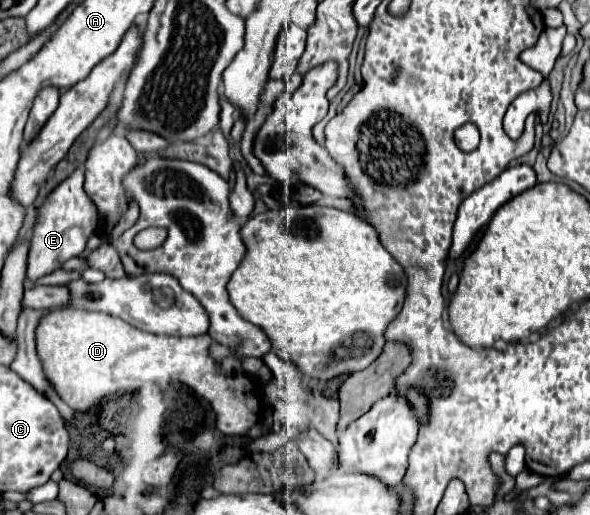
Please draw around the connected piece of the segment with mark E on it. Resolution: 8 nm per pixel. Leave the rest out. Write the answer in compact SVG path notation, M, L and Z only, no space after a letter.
M75 169L69 179L57 185L57 189L49 195L49 199L39 209L39 217L31 233L27 279L35 283L37 279L61 269L67 259L83 255L87 241L95 233L95 229L97 229L95 205L83 191L83 171Z

